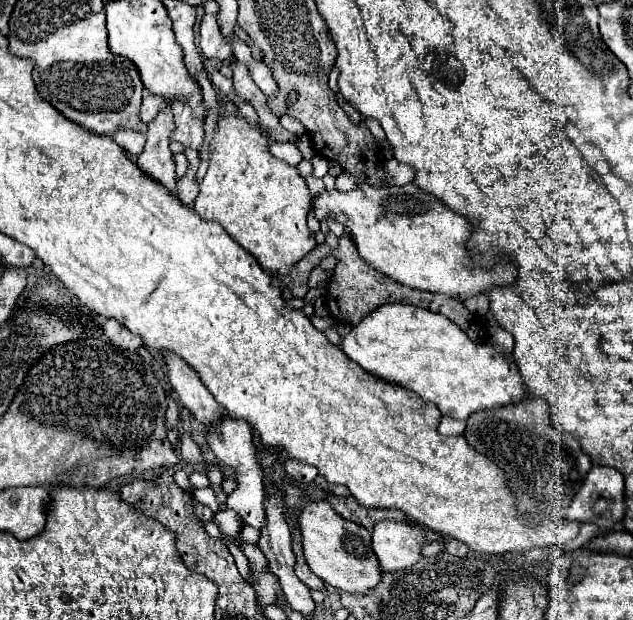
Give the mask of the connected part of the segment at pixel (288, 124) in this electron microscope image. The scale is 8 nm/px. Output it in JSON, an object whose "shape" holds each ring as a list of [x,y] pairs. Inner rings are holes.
{"shape":[[[288,114],[280,116],[280,124],[282,124],[284,130],[288,130],[288,132],[292,132],[292,134],[296,134],[296,136],[302,136],[302,134],[306,132],[306,128],[302,126],[302,122],[296,120],[296,118],[292,118],[292,116],[288,116]]]}

